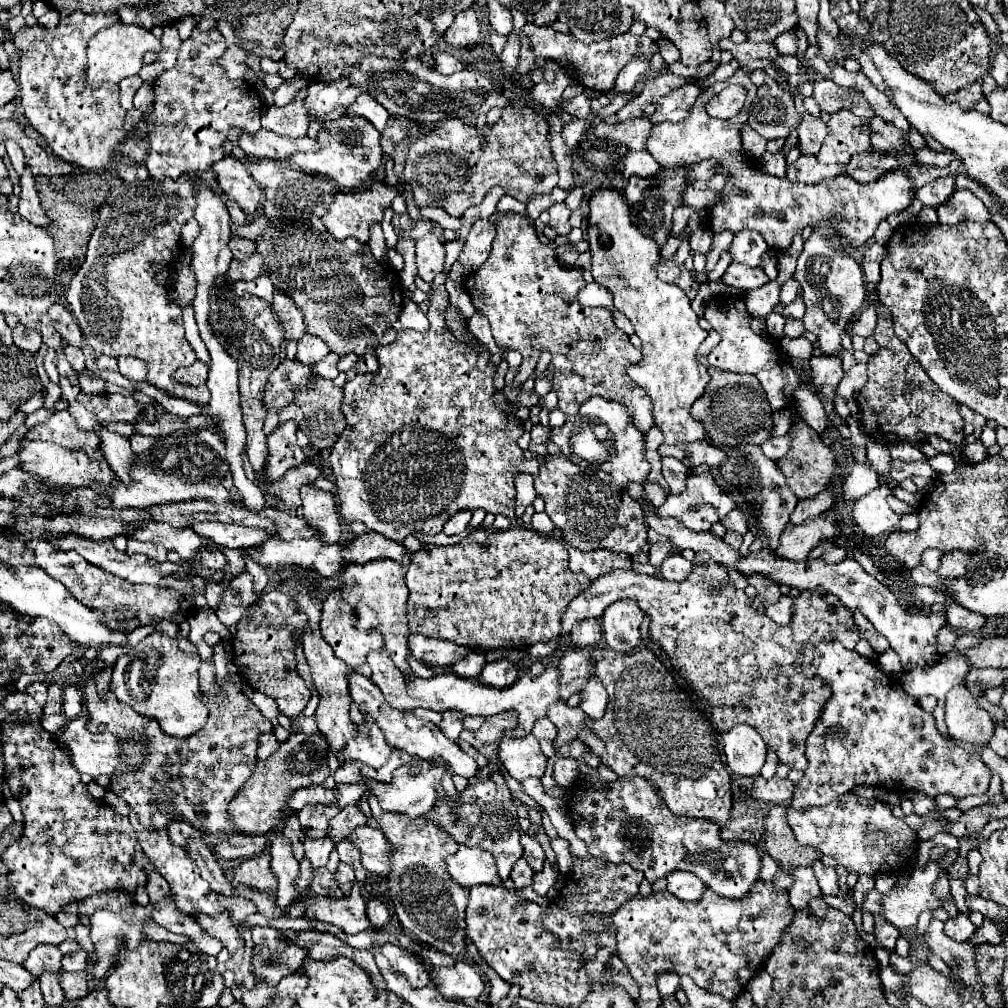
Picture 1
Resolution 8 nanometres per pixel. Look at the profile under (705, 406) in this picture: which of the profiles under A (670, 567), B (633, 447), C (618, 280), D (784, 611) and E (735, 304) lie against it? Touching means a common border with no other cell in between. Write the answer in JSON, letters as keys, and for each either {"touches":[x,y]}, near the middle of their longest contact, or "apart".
{"A":"apart","B":"apart","C":{"touches":[699,399]},"D":"apart","E":{"touches":[747,373]}}

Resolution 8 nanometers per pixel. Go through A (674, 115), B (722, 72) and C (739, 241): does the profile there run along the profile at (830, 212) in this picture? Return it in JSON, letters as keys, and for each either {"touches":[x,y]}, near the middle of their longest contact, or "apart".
{"A":{"touches":[684,118]},"B":{"touches":[719,81]},"C":{"touches":[758,231]}}

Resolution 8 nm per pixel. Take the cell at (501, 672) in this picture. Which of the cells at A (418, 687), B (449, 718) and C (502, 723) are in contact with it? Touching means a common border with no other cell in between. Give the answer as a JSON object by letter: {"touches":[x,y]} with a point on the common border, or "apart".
{"A":{"touches":[498,687]},"B":"apart","C":"apart"}

